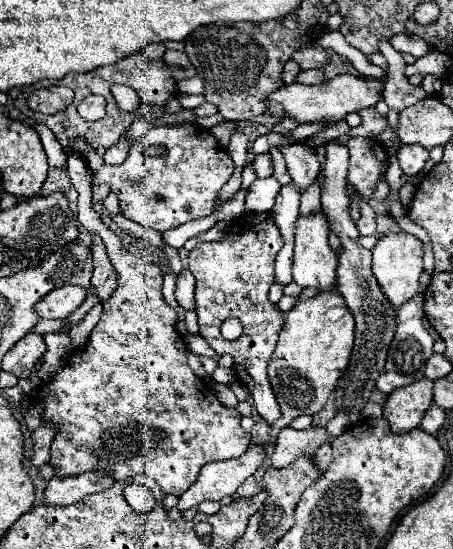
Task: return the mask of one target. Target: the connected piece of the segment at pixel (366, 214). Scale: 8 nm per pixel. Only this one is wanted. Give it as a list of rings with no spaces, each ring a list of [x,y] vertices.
[[[349,190],[348,194],[351,201],[358,202],[360,206],[361,217],[357,222],[357,229],[361,236],[371,236],[376,233],[375,212],[366,202],[366,200],[358,194]]]

